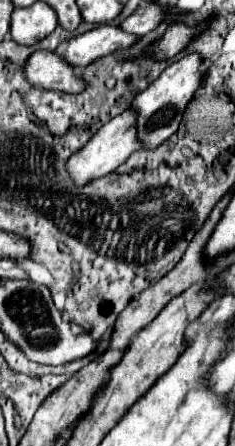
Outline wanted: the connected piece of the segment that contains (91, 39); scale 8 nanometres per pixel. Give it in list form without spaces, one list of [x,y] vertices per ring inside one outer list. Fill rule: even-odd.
[[[105,24],[105,26],[97,26],[95,30],[89,30],[81,36],[71,38],[63,58],[75,68],[85,68],[91,62],[95,62],[97,58],[103,58],[117,50],[131,48],[137,40],[139,40],[139,36],[123,32],[119,26]]]

